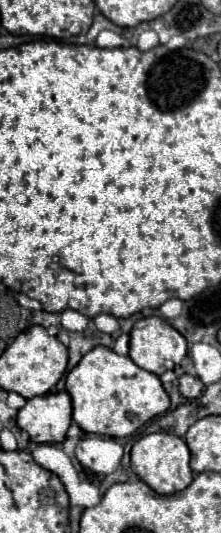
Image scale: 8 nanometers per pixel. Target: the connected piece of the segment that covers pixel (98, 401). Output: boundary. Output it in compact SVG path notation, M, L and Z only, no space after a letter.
M102 345L88 351L68 373L66 391L72 397L72 417L78 427L86 433L110 437L128 437L148 419L162 415L170 407L170 397L158 375L138 367L128 355L118 355Z

